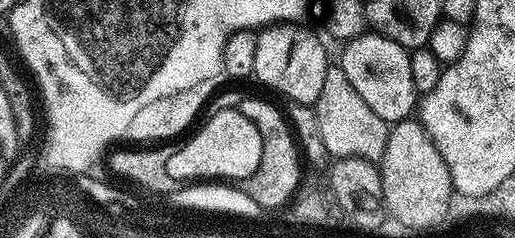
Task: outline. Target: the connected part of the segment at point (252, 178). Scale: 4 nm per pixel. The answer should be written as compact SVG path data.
M246 97L237 102L236 108L258 132L258 166L252 175L241 178L240 188L265 211L281 210L299 192L298 184L302 181L304 161L300 156L298 138L285 112L262 97Z

